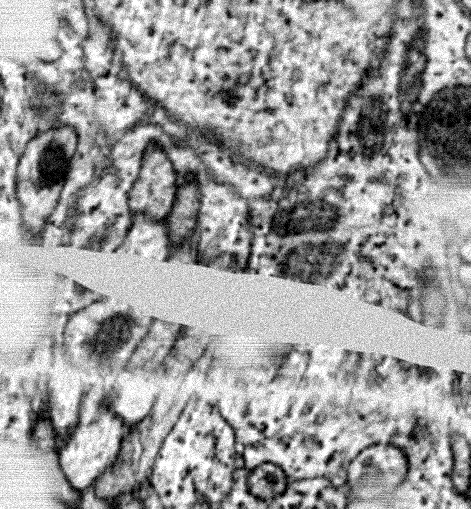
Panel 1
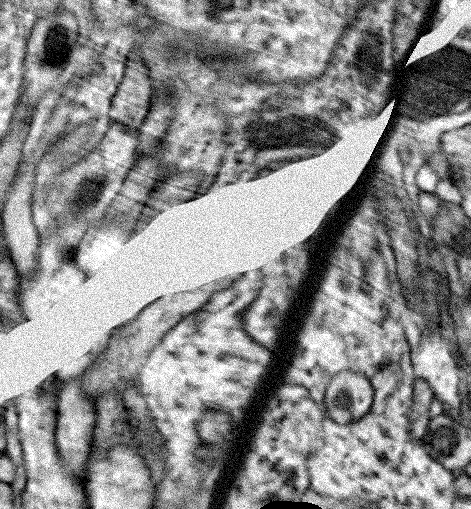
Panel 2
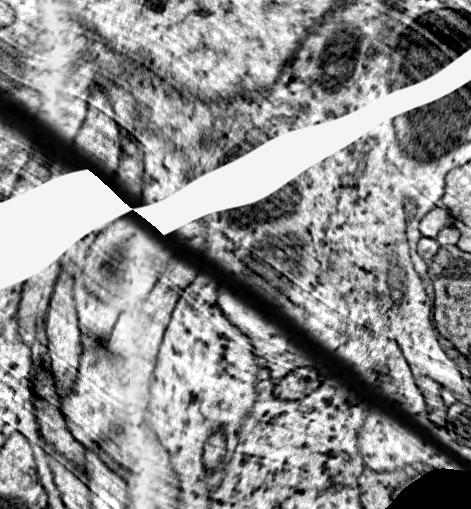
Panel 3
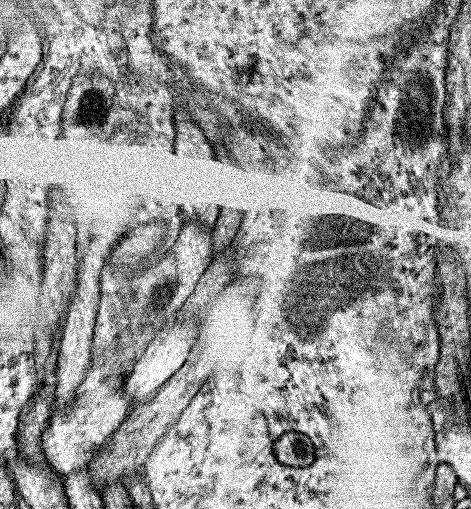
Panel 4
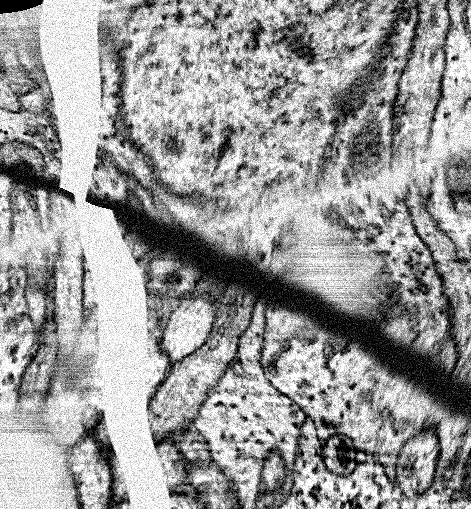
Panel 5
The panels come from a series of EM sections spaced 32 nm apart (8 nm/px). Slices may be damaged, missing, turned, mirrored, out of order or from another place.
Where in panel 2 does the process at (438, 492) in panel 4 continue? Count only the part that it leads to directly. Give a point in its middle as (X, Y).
(423, 394)

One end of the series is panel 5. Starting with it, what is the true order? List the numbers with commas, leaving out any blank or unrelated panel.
5, 4, 2, 1, 3

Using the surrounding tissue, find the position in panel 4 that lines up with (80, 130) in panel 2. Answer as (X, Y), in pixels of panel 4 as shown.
(146, 233)

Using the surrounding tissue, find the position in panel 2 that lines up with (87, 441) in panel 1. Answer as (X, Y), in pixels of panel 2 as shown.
(52, 289)

